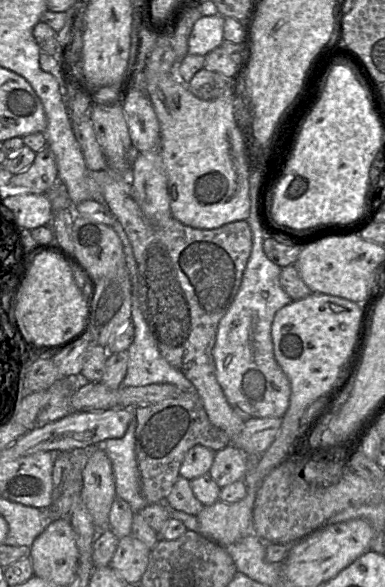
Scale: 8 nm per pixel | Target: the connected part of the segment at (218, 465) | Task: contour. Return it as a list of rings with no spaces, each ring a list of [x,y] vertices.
[[[231,444],[215,452],[213,464],[209,471],[212,479],[221,488],[244,479],[246,472],[246,452]]]

